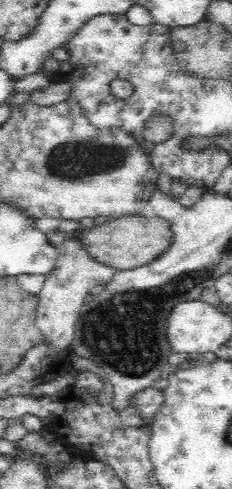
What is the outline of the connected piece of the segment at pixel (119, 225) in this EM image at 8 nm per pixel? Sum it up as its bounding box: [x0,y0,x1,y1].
[73,215,171,271]

